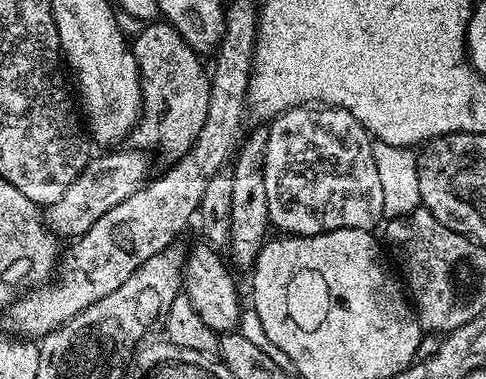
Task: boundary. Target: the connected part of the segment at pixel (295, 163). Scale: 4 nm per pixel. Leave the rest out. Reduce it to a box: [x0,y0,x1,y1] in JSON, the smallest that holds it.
[263,107,385,237]

